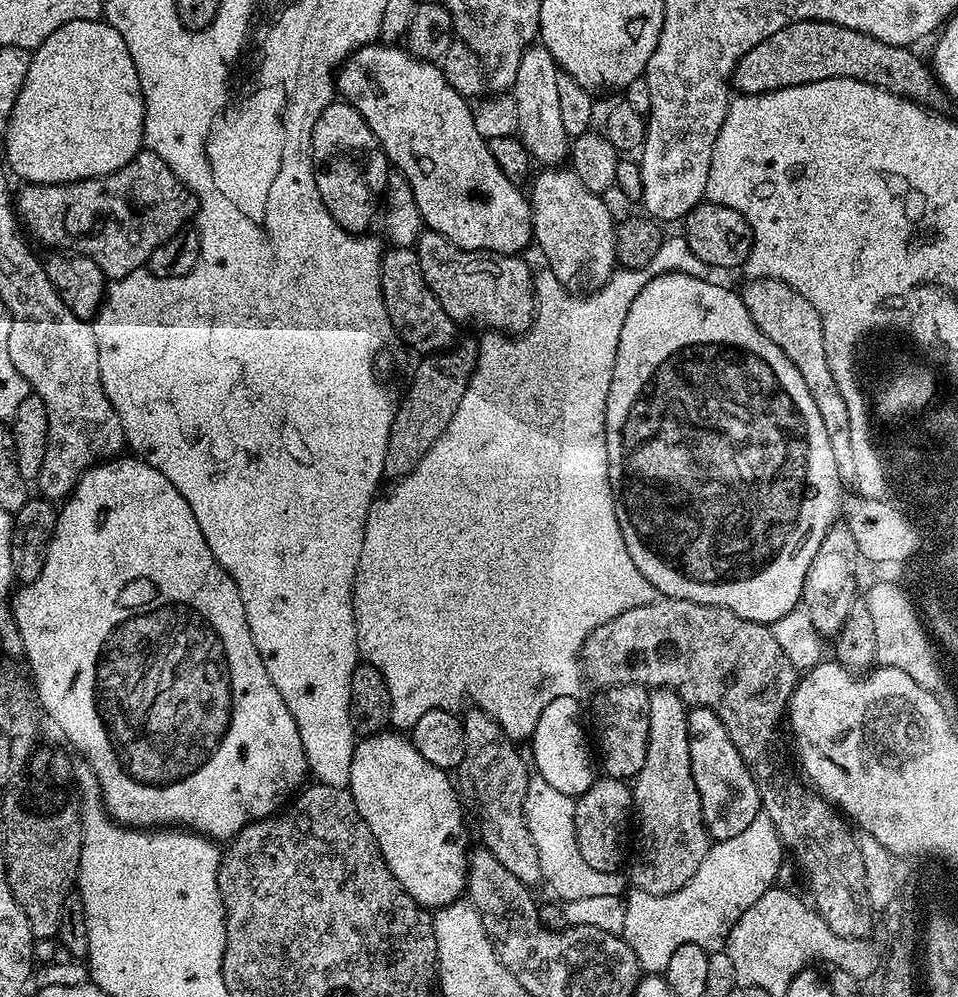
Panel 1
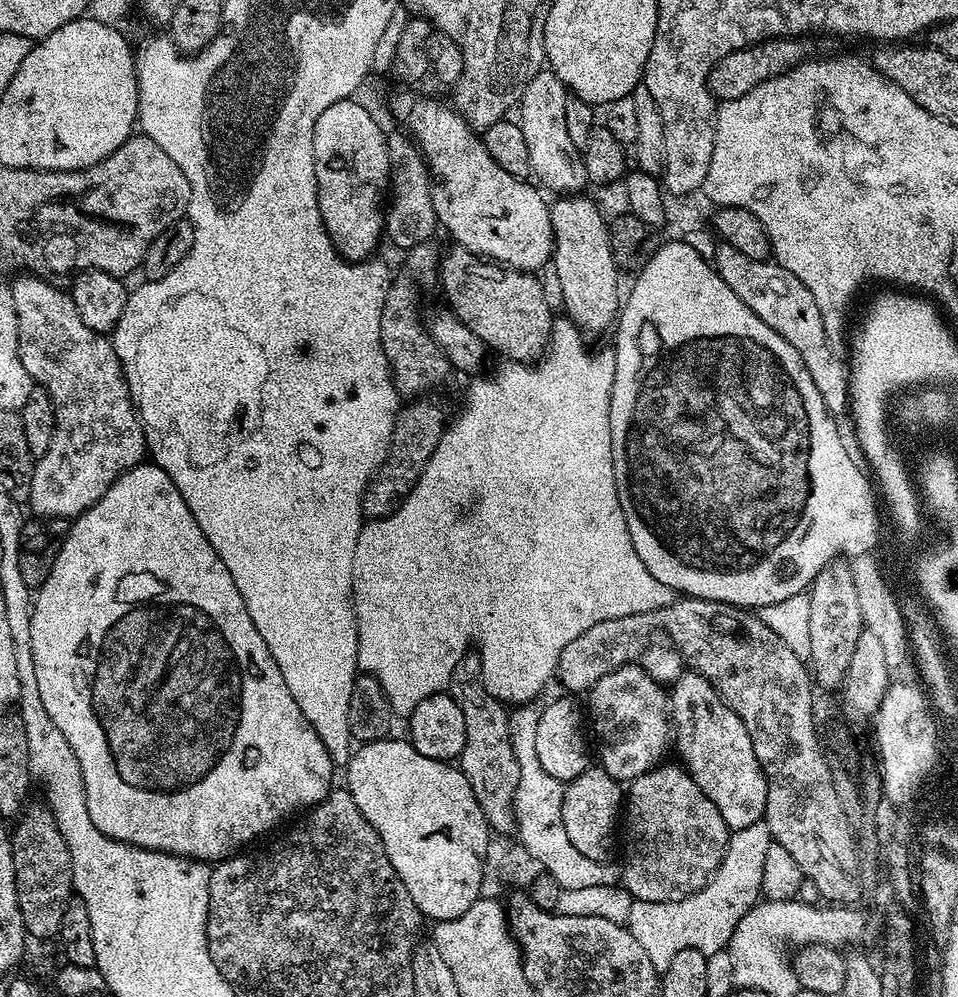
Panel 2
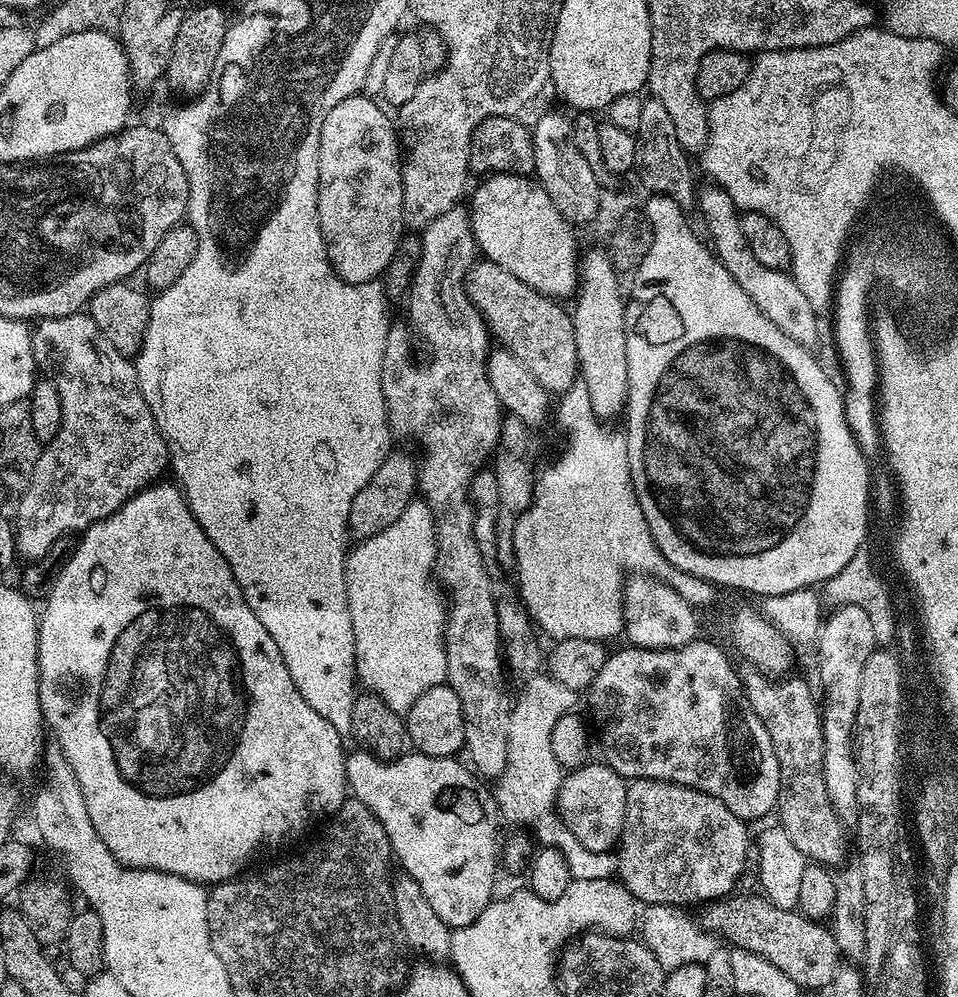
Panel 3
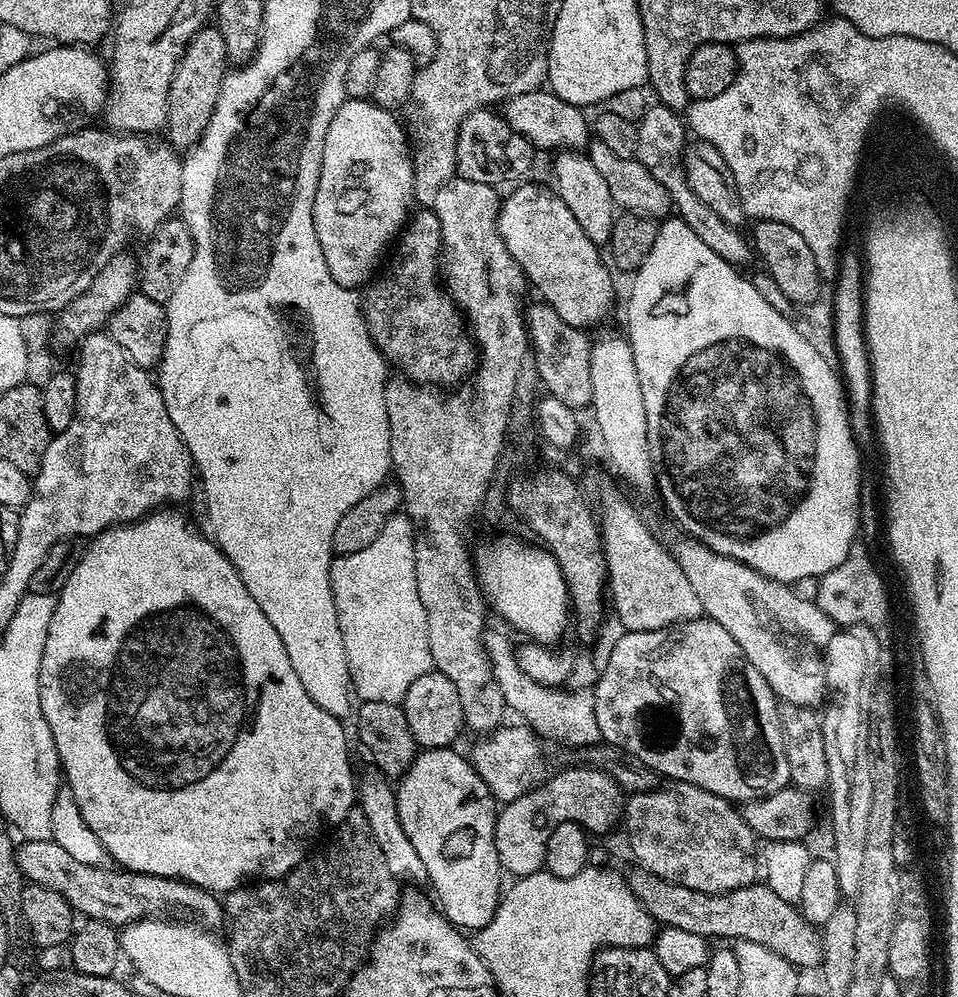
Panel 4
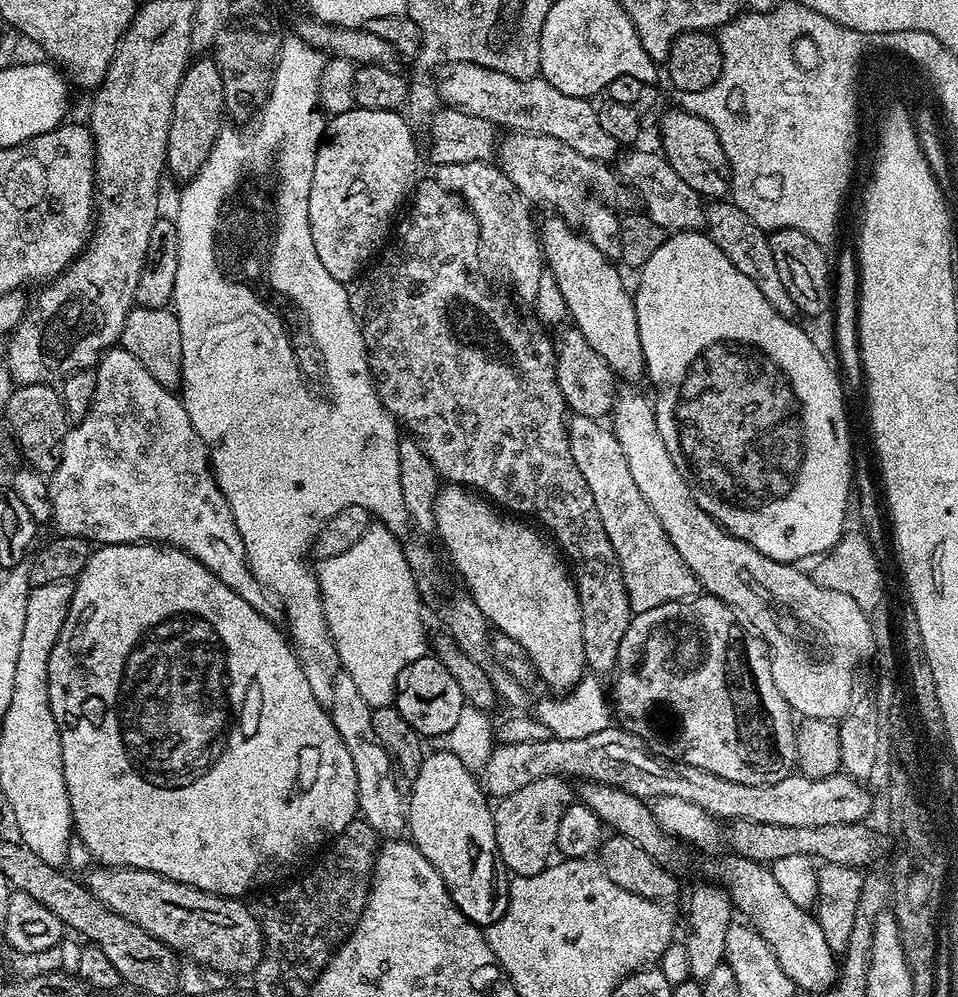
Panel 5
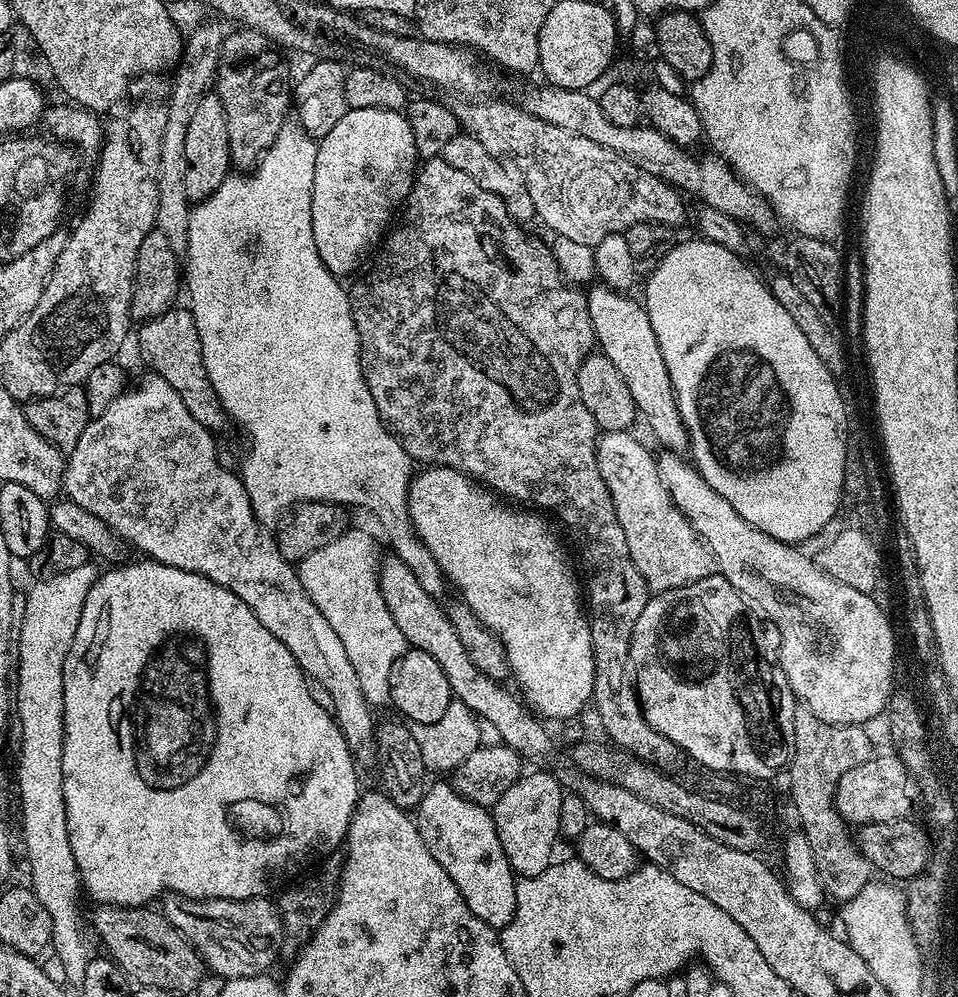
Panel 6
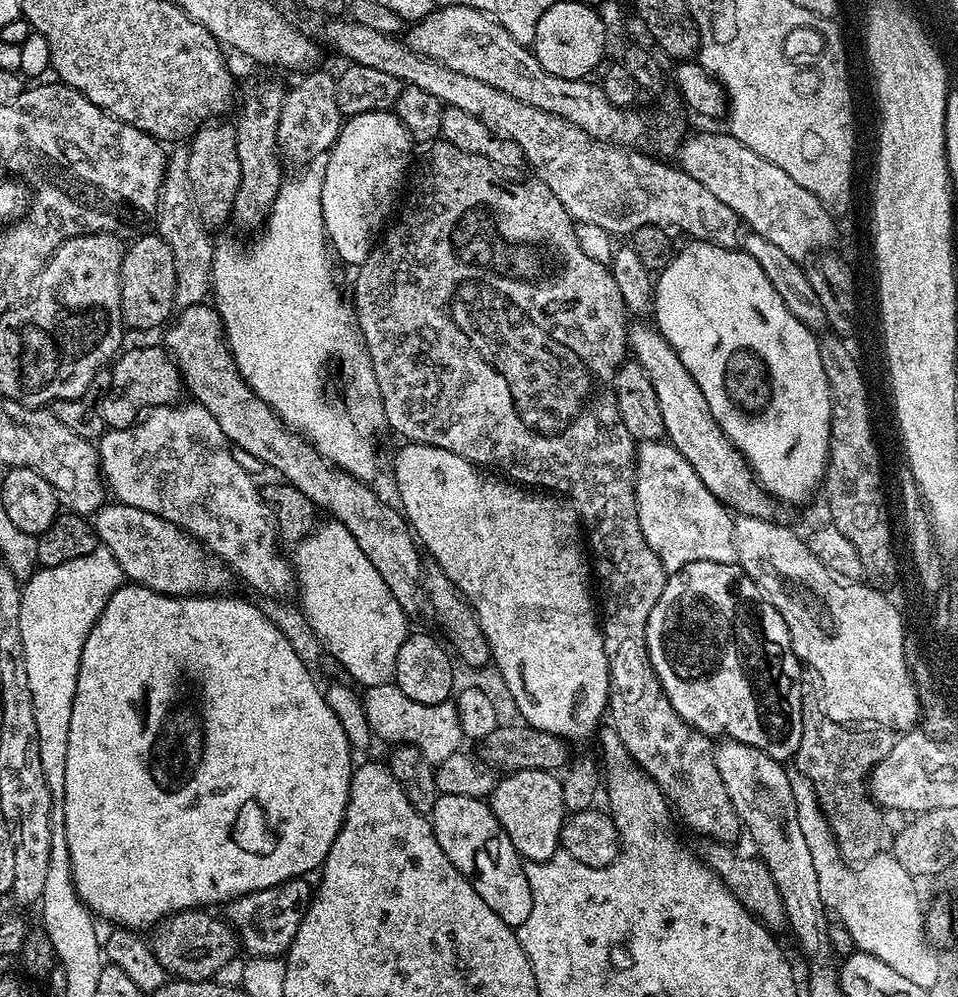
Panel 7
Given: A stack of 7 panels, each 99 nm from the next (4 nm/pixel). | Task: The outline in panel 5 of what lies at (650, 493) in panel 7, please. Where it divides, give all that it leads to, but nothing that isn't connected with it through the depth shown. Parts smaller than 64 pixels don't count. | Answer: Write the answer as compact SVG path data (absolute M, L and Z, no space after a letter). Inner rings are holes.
M573 415L567 421L570 454L582 470L582 478L586 478L586 486L590 486L590 494L594 494L594 506L598 506L598 518L602 518L602 526L606 526L606 538L610 538L610 546L614 546L614 554L620 563L620 573L626 586L628 601L633 613L654 610L654 606L662 606L666 602L687 600L698 592L696 576L686 566L686 562L674 550L666 530L654 518L654 510L642 498L638 486L634 486L634 478L630 478L630 466L626 466L626 454L618 446L618 440L611 427L605 426L600 420L592 420L588 416Z

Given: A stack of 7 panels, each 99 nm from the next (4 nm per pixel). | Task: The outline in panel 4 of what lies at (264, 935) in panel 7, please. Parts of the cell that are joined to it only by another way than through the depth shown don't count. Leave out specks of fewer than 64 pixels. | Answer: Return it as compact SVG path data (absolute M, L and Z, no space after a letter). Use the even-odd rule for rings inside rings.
M24 840L16 850L16 868L28 884L37 884L46 890L54 890L62 894L62 898L72 907L73 913L89 920L104 920L113 926L127 926L135 924L137 920L160 918L167 914L169 917L183 918L188 922L195 922L201 929L213 930L225 923L224 910L221 901L204 888L195 888L185 880L169 880L166 876L147 876L145 872L129 872L115 870L111 872L108 866L95 866L74 862L56 840Z

